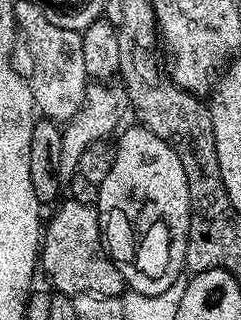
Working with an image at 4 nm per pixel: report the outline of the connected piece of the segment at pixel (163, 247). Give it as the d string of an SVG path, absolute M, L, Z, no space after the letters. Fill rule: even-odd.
M133 124L130 130L124 130L120 131L121 139L115 142L111 172L107 172L107 180L97 187L95 209L101 221L105 248L125 278L126 287L135 294L155 296L159 292L167 292L167 288L182 277L181 270L186 269L185 249L191 212L187 172L183 172L183 164L173 147L168 146L155 132L140 124Z

